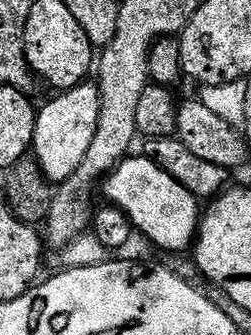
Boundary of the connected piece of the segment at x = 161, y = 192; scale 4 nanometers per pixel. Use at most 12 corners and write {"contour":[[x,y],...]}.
{"contour":[[145,155],[100,185],[131,226],[178,251],[197,232],[197,196]]}

